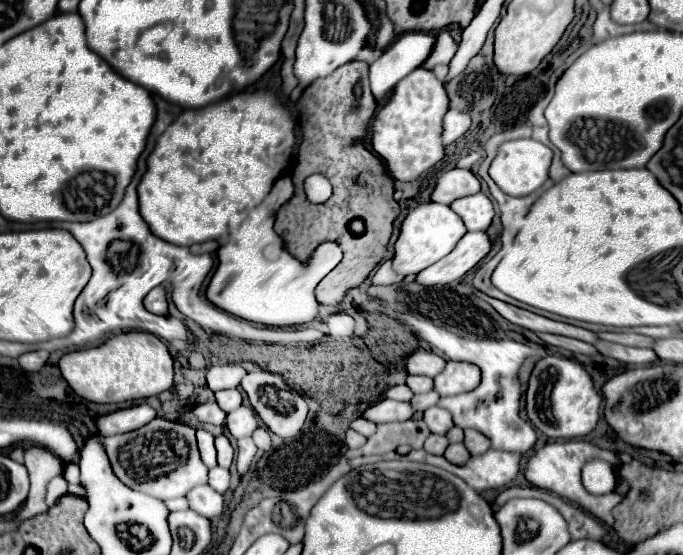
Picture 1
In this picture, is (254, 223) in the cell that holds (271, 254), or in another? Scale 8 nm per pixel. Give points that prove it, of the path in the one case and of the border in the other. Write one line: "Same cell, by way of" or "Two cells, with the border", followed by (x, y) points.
Same cell, by way of (274, 247)

